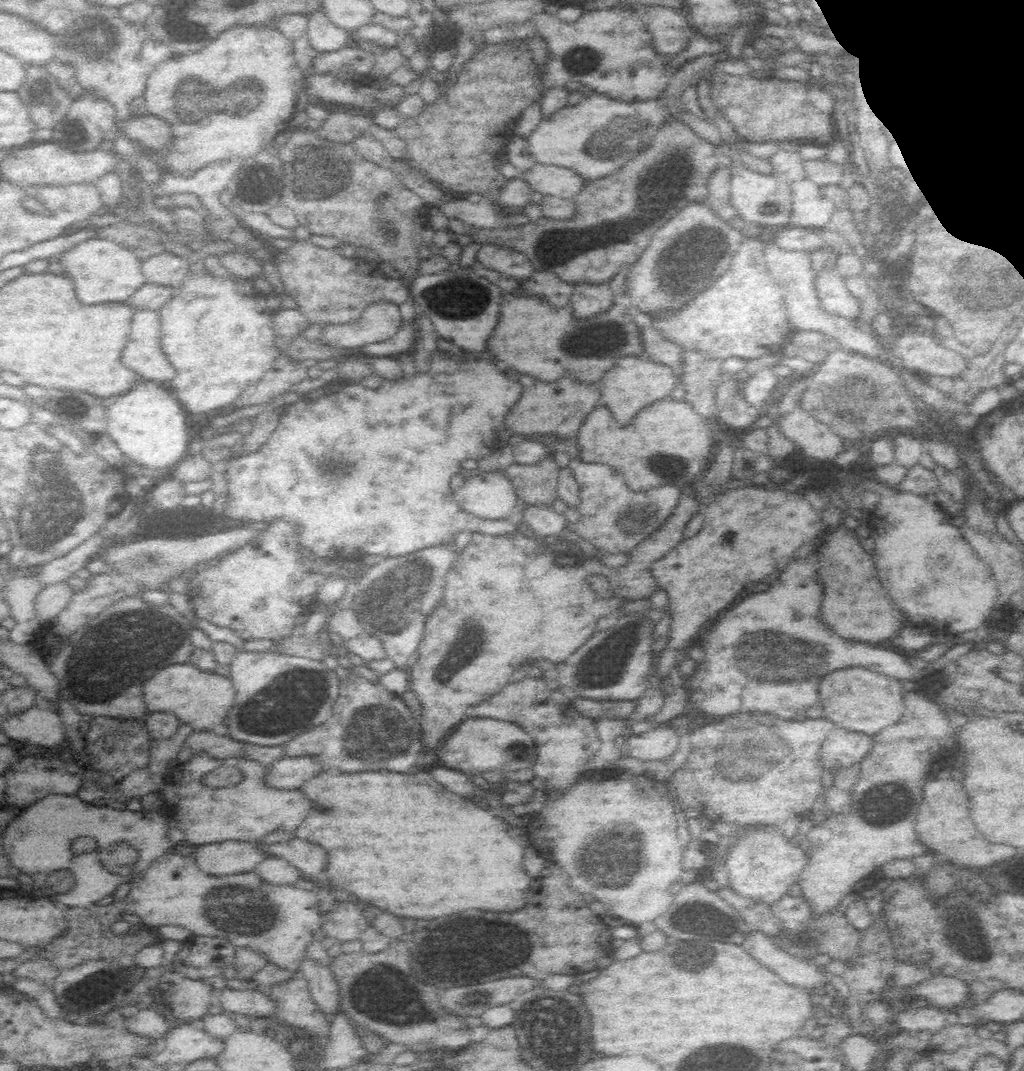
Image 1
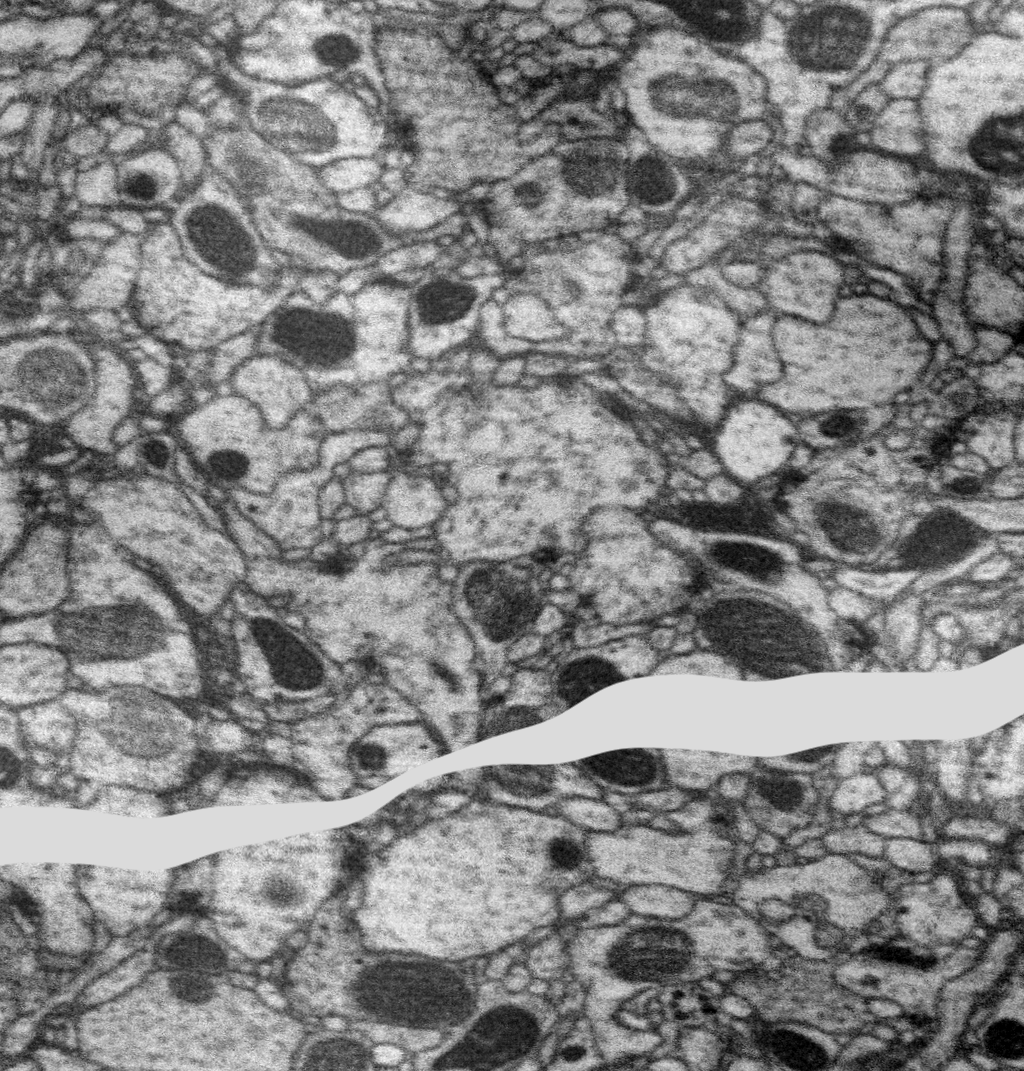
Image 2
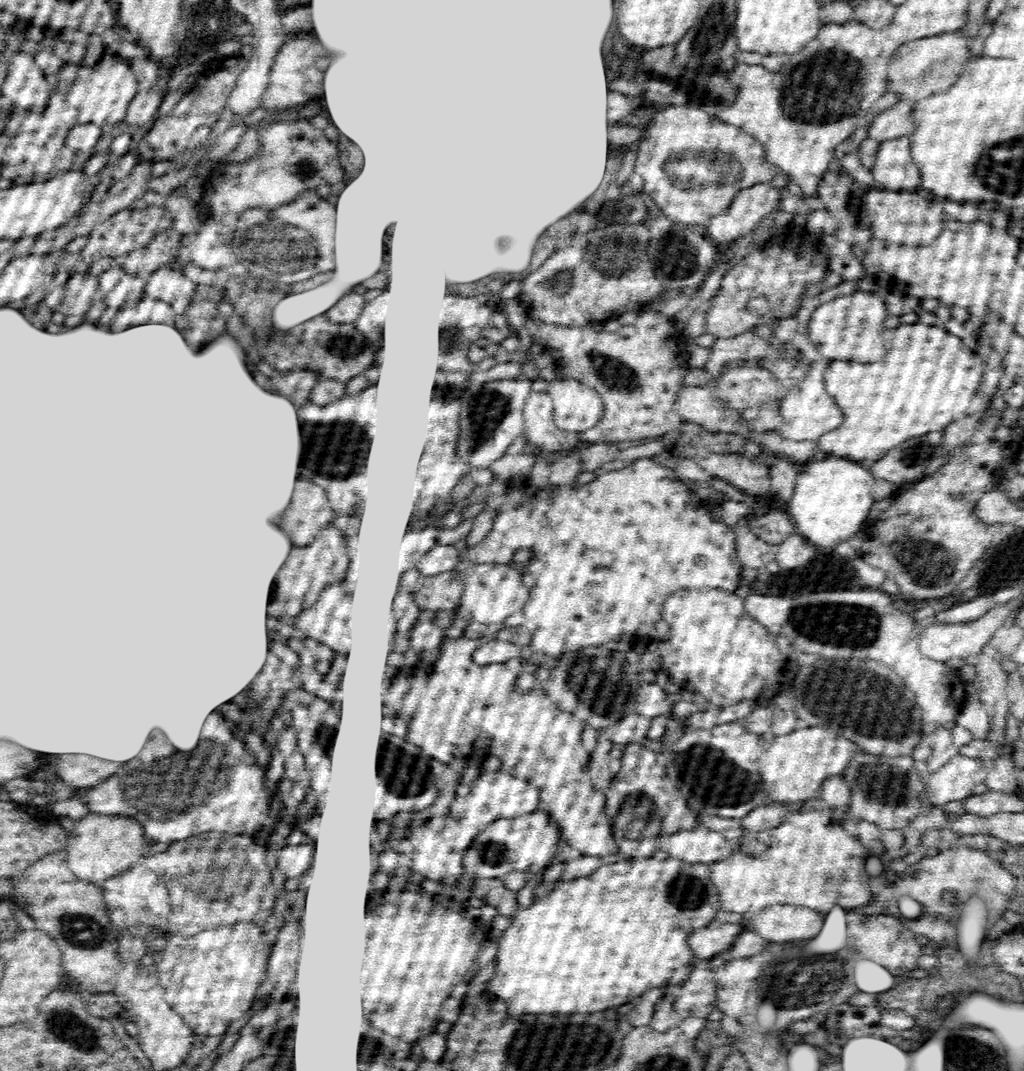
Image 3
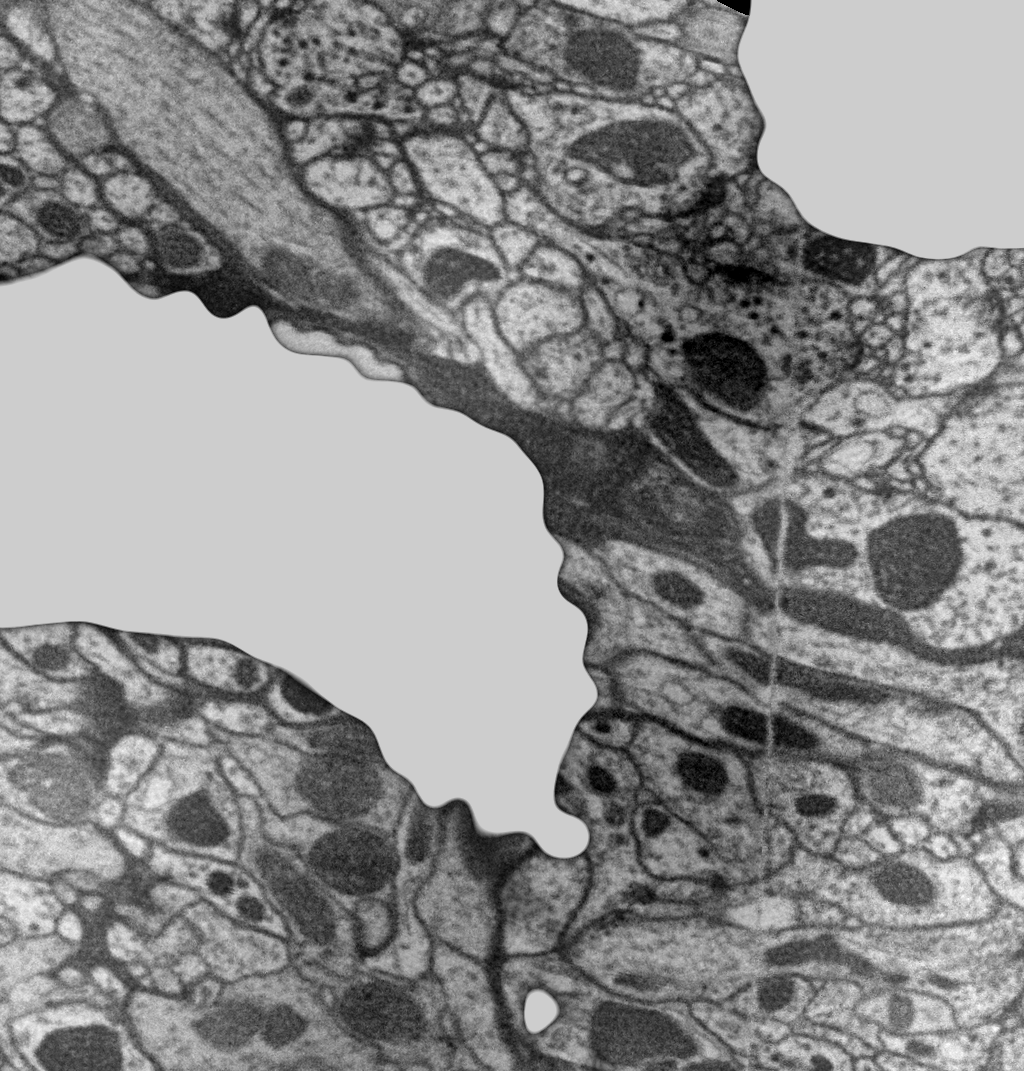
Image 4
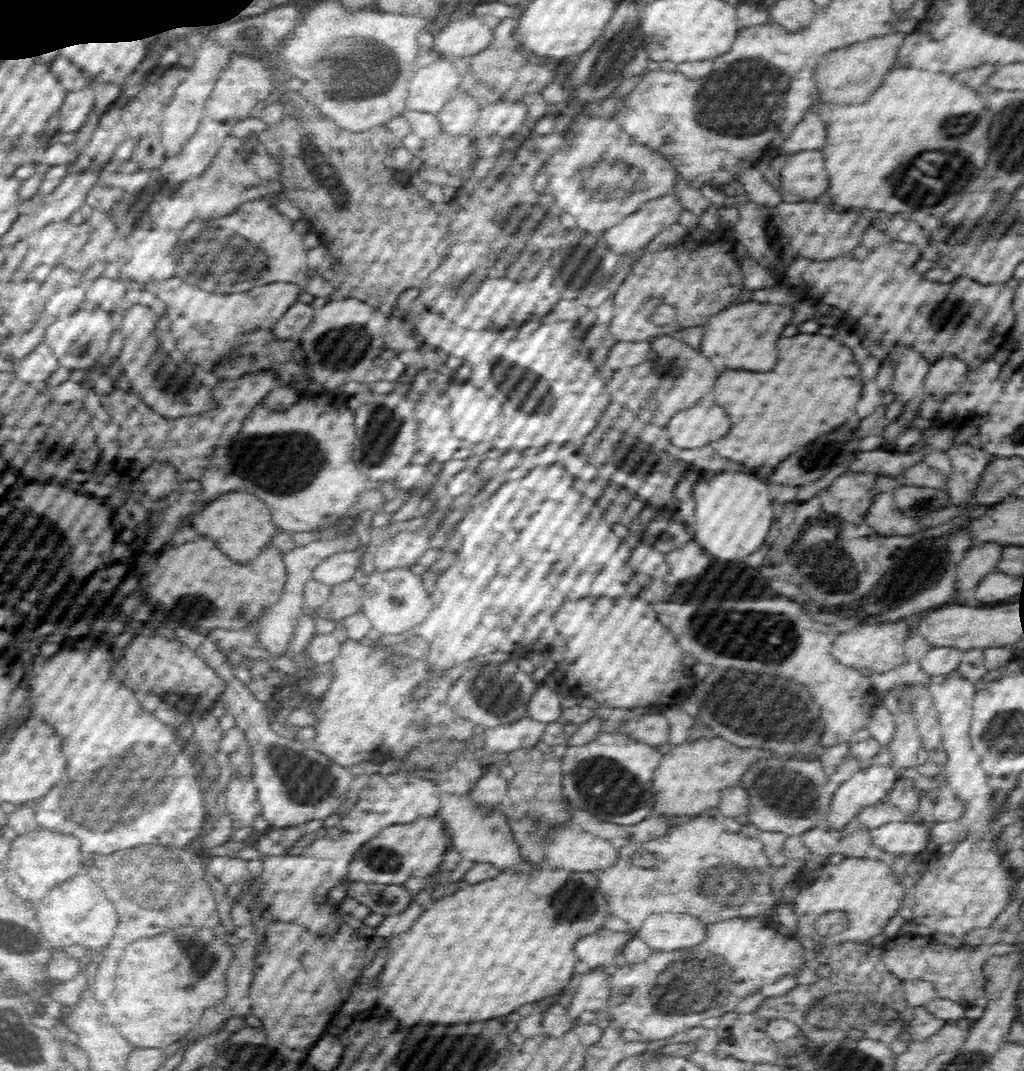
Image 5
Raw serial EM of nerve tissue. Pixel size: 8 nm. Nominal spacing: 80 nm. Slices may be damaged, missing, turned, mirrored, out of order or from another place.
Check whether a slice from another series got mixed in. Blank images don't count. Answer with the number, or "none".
4

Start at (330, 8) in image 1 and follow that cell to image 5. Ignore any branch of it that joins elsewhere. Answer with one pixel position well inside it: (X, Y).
(456, 120)

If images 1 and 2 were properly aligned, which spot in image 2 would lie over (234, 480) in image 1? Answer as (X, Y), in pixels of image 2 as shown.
(664, 475)

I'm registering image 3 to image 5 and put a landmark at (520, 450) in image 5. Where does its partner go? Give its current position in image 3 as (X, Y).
(617, 443)

